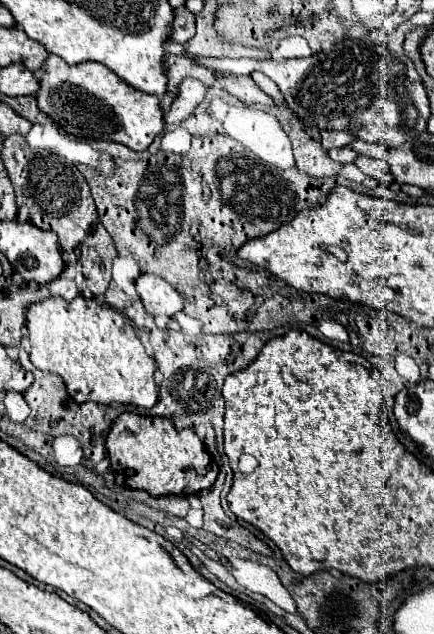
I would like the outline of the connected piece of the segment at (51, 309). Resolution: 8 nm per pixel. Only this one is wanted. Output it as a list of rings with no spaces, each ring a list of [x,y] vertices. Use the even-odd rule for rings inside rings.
[[[78,295],[72,301],[64,301],[62,297],[50,297],[40,303],[32,303],[26,313],[26,327],[28,327],[28,339],[30,339],[30,361],[36,369],[44,369],[50,373],[56,373],[64,377],[68,395],[76,403],[94,401],[98,405],[136,405],[150,409],[158,401],[158,389],[156,389],[156,363],[150,359],[144,351],[144,345],[136,337],[134,327],[130,327],[122,313],[116,313],[112,307],[104,305],[100,307],[94,299],[84,299]]]

